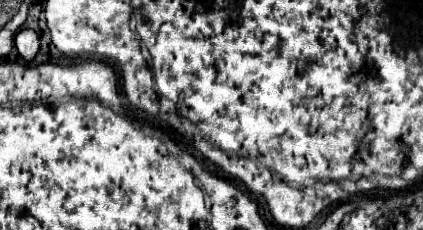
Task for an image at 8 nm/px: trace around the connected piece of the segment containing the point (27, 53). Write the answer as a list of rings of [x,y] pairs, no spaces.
[[[20,30],[16,34],[16,48],[24,60],[34,60],[40,50],[40,36],[34,30]]]

